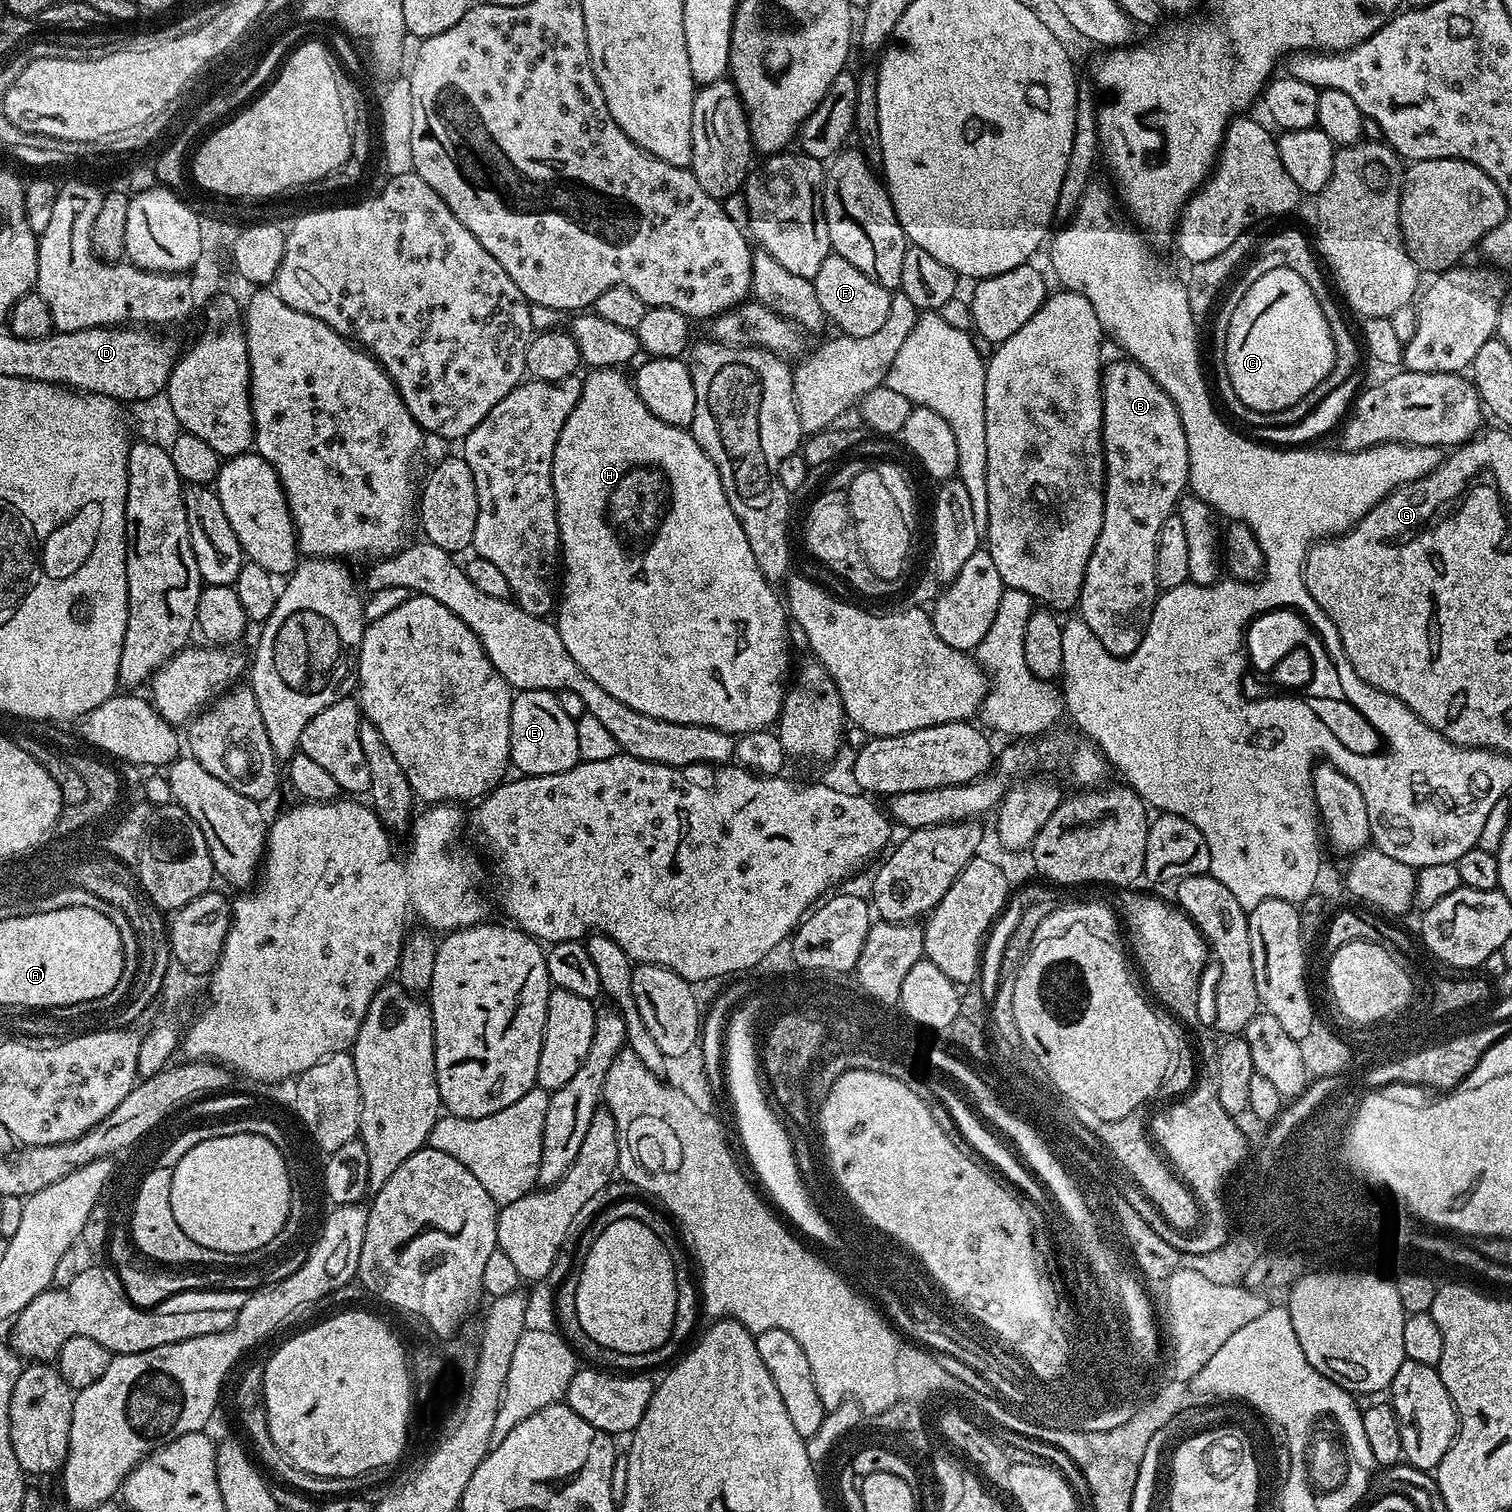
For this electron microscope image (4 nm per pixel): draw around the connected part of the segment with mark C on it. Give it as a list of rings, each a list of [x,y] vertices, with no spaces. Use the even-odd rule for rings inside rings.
[[[1277,266],[1259,275],[1232,308],[1228,333],[1224,336],[1224,368],[1228,371],[1228,384],[1233,394],[1245,404],[1248,412],[1281,412],[1306,398],[1306,394],[1330,374],[1336,357],[1334,342],[1326,314],[1322,314],[1322,306],[1318,306],[1318,298],[1314,298],[1310,286],[1306,286],[1294,270]]]

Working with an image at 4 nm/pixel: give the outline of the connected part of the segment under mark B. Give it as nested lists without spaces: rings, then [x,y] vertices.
[[[1127,359],[1124,360],[1110,365],[1109,368],[1107,365],[1102,372],[1104,386],[1104,521],[1102,522],[1102,530],[1098,534],[1098,542],[1090,554],[1090,562],[1086,566],[1086,575],[1084,576],[1084,585],[1080,587],[1078,597],[1078,616],[1079,619],[1083,620],[1085,629],[1091,635],[1096,636],[1098,642],[1102,642],[1102,646],[1107,650],[1109,656],[1119,656],[1121,658],[1130,655],[1134,650],[1138,650],[1138,646],[1144,637],[1144,631],[1148,629],[1152,607],[1155,606],[1158,595],[1158,585],[1154,574],[1156,535],[1165,518],[1173,515],[1175,508],[1172,507],[1175,506],[1176,499],[1183,492],[1186,492],[1188,482],[1188,447],[1186,446],[1185,434],[1182,430],[1176,407],[1147,370],[1129,362]]]

